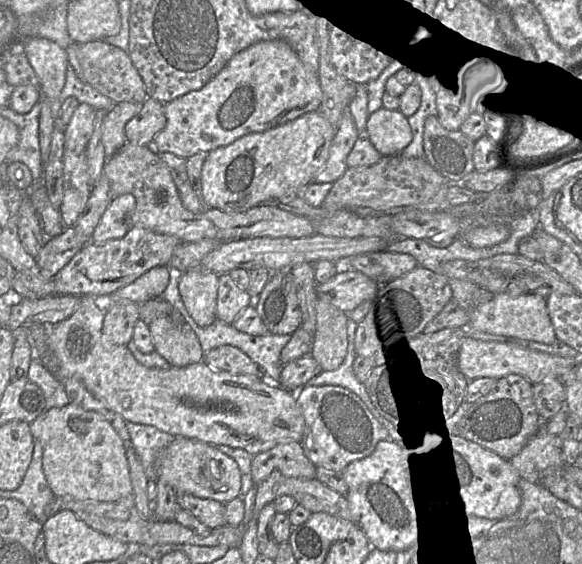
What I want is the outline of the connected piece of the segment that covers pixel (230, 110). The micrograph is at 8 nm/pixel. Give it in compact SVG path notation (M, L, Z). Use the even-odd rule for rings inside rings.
M283 40L257 42L235 54L226 66L202 88L164 103L166 125L152 141L158 153L172 153L189 159L200 153L226 146L238 138L292 121L301 115L319 110L322 89L317 73L306 69L296 50Z

